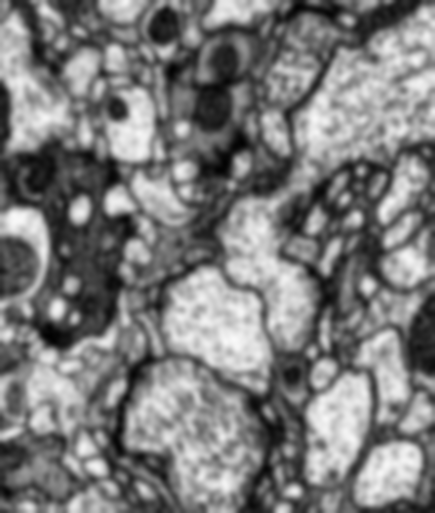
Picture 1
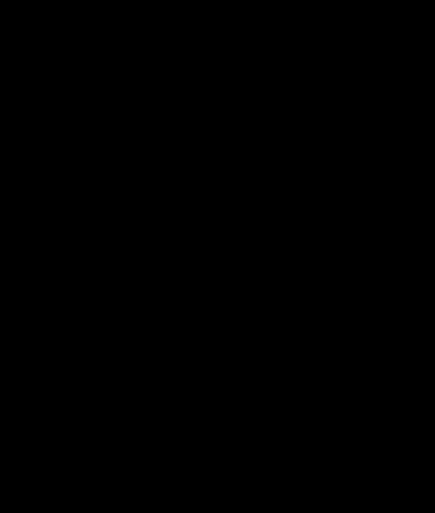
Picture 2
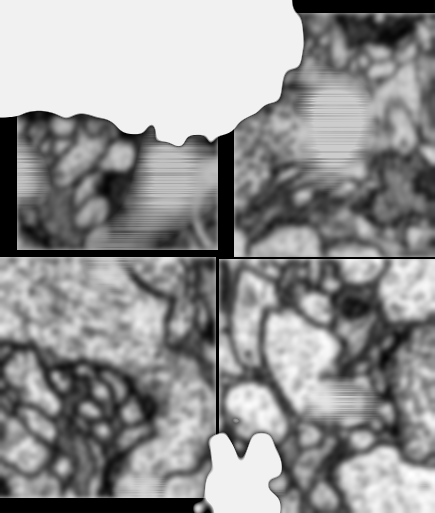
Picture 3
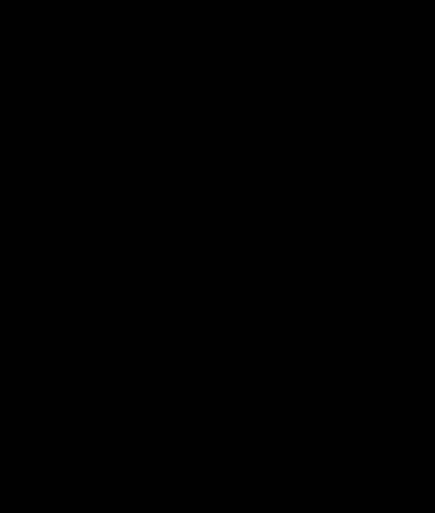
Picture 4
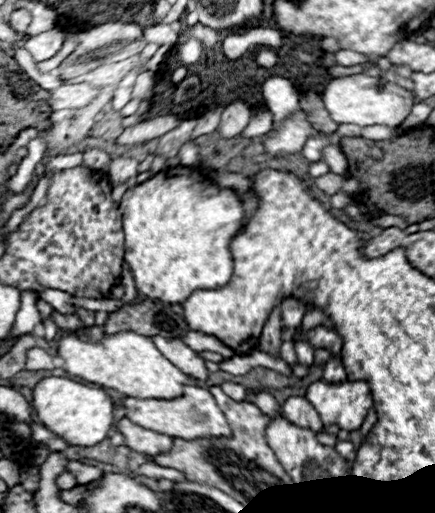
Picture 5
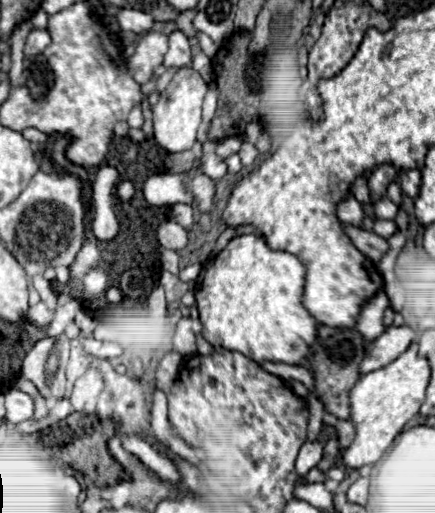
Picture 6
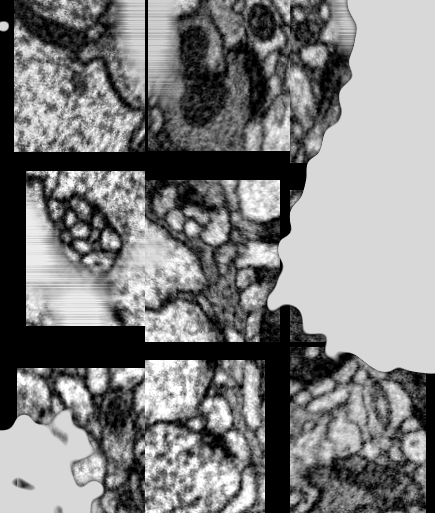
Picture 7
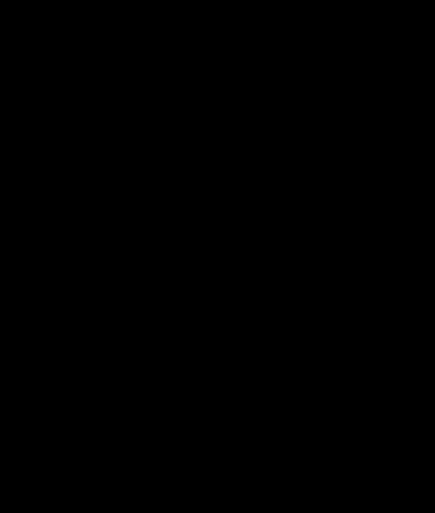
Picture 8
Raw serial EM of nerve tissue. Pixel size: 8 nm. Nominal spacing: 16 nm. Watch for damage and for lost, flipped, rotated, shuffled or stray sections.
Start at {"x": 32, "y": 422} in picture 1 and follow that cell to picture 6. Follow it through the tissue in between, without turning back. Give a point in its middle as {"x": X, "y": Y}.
{"x": 84, "y": 396}

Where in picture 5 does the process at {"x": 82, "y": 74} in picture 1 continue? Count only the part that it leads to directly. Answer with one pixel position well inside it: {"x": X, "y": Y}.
{"x": 419, "y": 58}

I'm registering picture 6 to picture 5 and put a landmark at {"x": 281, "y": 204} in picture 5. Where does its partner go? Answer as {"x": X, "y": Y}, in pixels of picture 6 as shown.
{"x": 256, "y": 203}

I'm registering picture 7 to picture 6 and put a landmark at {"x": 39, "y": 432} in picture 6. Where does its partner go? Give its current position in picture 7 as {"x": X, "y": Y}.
{"x": 396, "y": 473}

